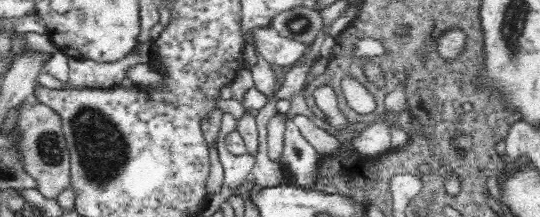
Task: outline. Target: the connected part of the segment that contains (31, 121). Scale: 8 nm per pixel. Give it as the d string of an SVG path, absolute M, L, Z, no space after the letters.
M27 103L20 116L20 127L24 131L24 140L20 144L20 149L26 159L28 172L38 179L37 189L46 198L58 198L64 190L72 187L71 154L67 150L60 119L45 104Z

